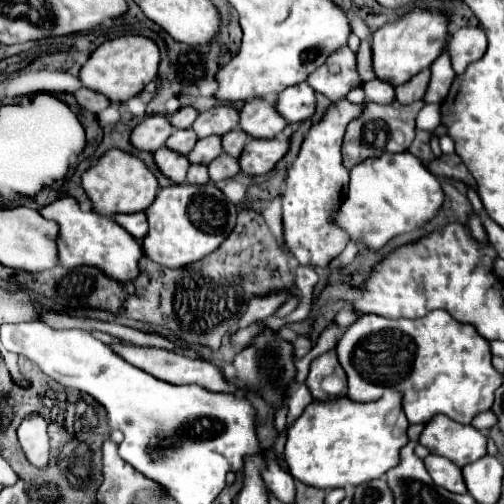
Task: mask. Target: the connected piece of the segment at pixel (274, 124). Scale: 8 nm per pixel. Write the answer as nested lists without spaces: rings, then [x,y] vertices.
[[[253,99],[245,103],[239,127],[253,139],[275,139],[285,129],[287,121],[275,111],[275,99]]]

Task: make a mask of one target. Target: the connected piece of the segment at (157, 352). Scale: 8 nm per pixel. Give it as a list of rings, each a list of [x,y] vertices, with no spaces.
[[[113,343],[109,347],[119,357],[123,357],[127,363],[131,363],[131,365],[147,371],[149,375],[153,375],[157,379],[163,379],[167,383],[175,383],[175,385],[195,383],[195,385],[201,385],[201,387],[205,387],[209,391],[225,391],[225,393],[233,393],[235,389],[243,387],[241,383],[233,385],[233,383],[225,381],[223,373],[215,365],[211,365],[211,363],[207,363],[203,359],[191,359],[191,357],[185,357],[181,353],[175,353],[175,351],[167,351],[167,349],[159,349],[159,347],[139,347],[139,345],[131,345],[131,343]]]

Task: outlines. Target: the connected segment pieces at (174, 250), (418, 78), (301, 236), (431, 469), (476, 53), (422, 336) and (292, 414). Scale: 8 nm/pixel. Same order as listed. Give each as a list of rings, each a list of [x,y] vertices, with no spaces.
[[[171,185],[157,193],[155,201],[145,209],[149,233],[141,241],[145,255],[163,267],[185,267],[211,255],[221,247],[237,223],[237,209],[223,199],[213,185]]]
[[[423,69],[421,73],[417,73],[411,81],[407,81],[405,85],[399,85],[395,87],[395,93],[397,93],[397,101],[399,103],[411,103],[411,101],[417,101],[425,95],[425,89],[429,85],[429,77],[431,77],[431,71],[429,69]]]
[[[347,99],[331,103],[323,119],[315,123],[305,135],[301,151],[287,173],[287,183],[283,193],[283,231],[285,231],[285,243],[293,253],[293,257],[299,261],[299,265],[327,267],[329,261],[337,257],[349,243],[347,233],[337,229],[329,221],[329,215],[347,195],[349,171],[341,165],[343,133],[353,119],[363,115],[363,111],[365,111],[365,103],[355,105],[349,103]]]
[[[427,455],[423,463],[427,467],[427,473],[439,487],[445,487],[447,491],[453,491],[453,493],[467,493],[461,469],[449,463],[449,459],[439,455]]]
[[[461,27],[449,35],[449,55],[457,75],[487,51],[487,35],[481,27]]]
[[[435,309],[421,319],[387,319],[365,313],[341,335],[335,351],[349,379],[347,397],[351,401],[375,401],[387,391],[397,391],[403,395],[403,411],[409,423],[427,423],[437,413],[449,415],[459,423],[471,423],[477,413],[493,405],[493,393],[503,383],[503,377],[491,365],[489,343],[473,325],[455,321],[443,309]]]
[[[297,385],[295,391],[291,391],[291,397],[289,397],[289,411],[287,411],[287,425],[291,425],[301,413],[303,413],[303,407],[307,403],[311,403],[313,397],[309,393],[309,389],[305,385]]]

